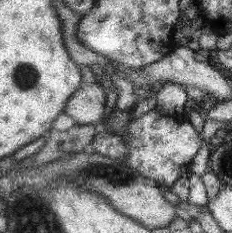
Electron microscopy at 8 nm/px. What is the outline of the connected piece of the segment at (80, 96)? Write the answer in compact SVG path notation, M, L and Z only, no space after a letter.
M84 83L67 103L64 113L74 118L77 125L93 124L99 127L105 116L105 102L105 89L101 84Z

